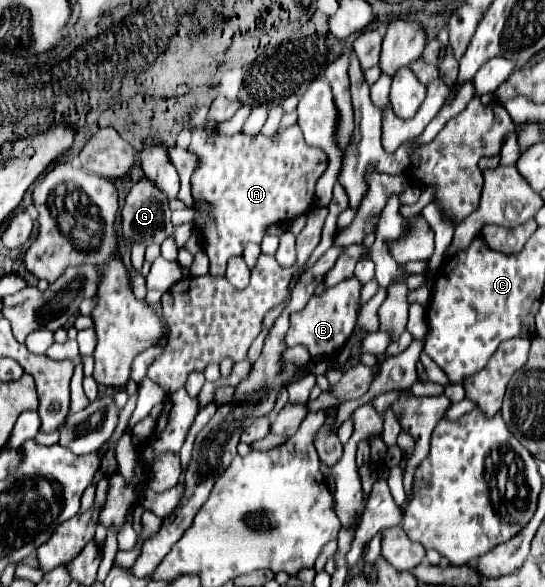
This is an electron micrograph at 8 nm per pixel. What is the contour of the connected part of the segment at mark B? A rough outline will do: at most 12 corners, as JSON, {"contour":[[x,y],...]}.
{"contour":[[348,279],[290,315],[286,347],[336,355],[356,325],[362,285]]}

